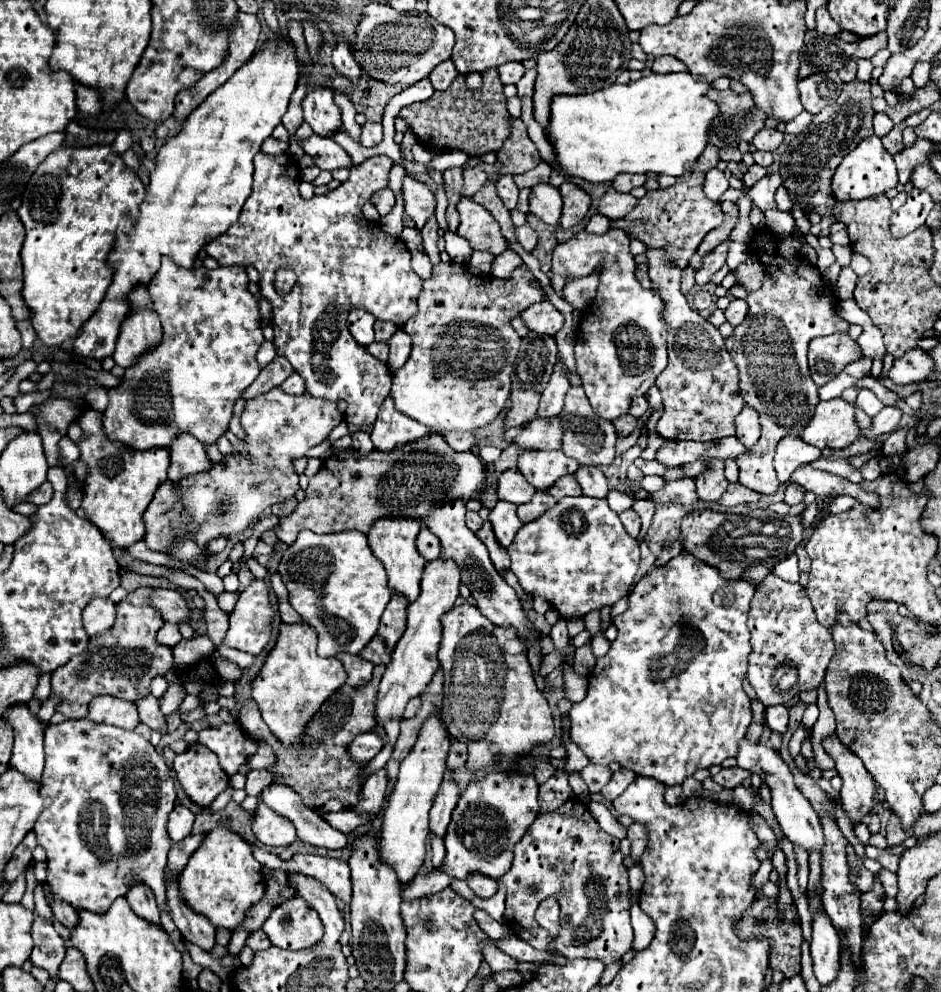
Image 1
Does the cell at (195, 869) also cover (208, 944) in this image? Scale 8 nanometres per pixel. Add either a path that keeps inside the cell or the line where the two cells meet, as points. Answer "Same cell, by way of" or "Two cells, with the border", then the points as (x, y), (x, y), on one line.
Two cells, with the border (176, 880), (178, 881), (180, 896), (184, 904), (187, 904), (194, 912), (205, 916), (205, 919), (210, 920), (217, 929)

